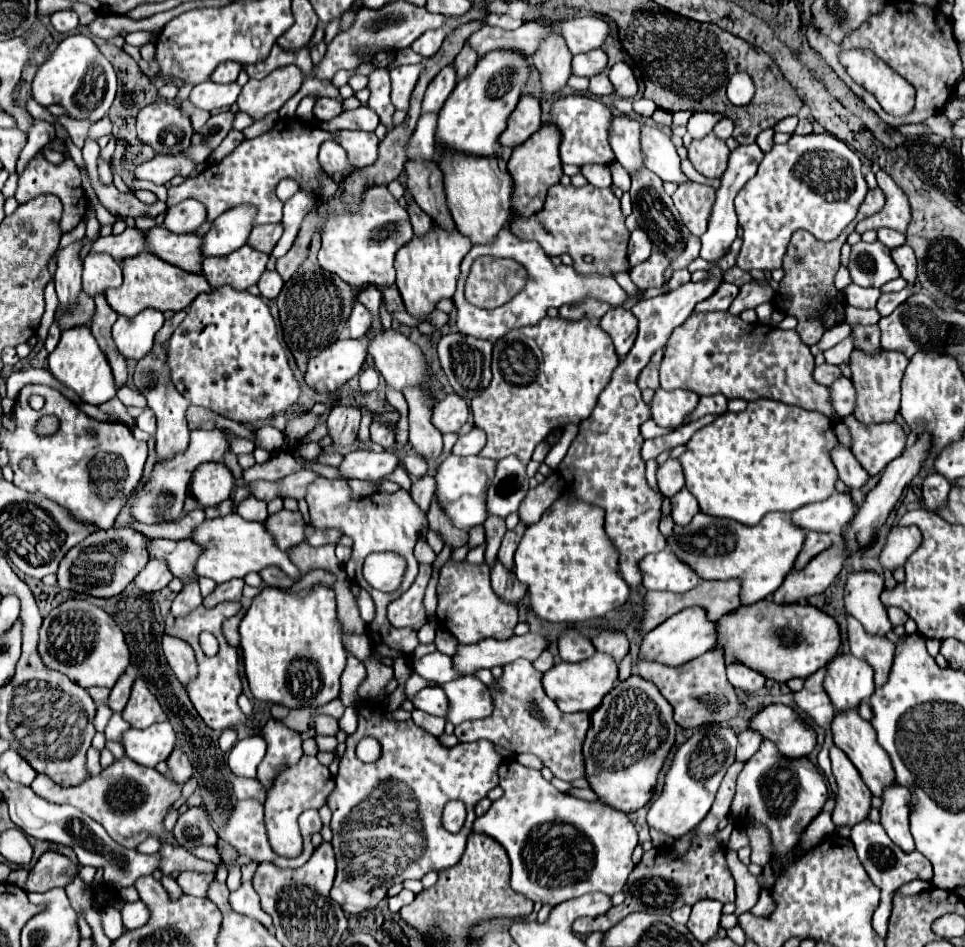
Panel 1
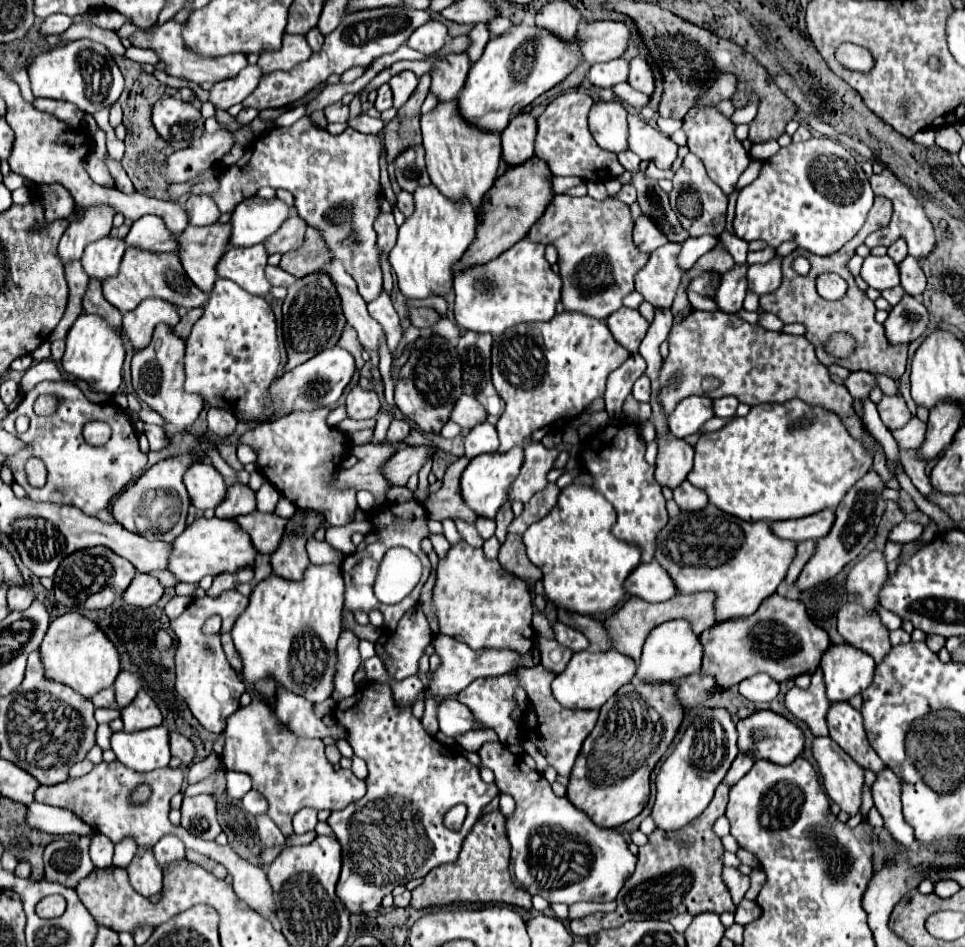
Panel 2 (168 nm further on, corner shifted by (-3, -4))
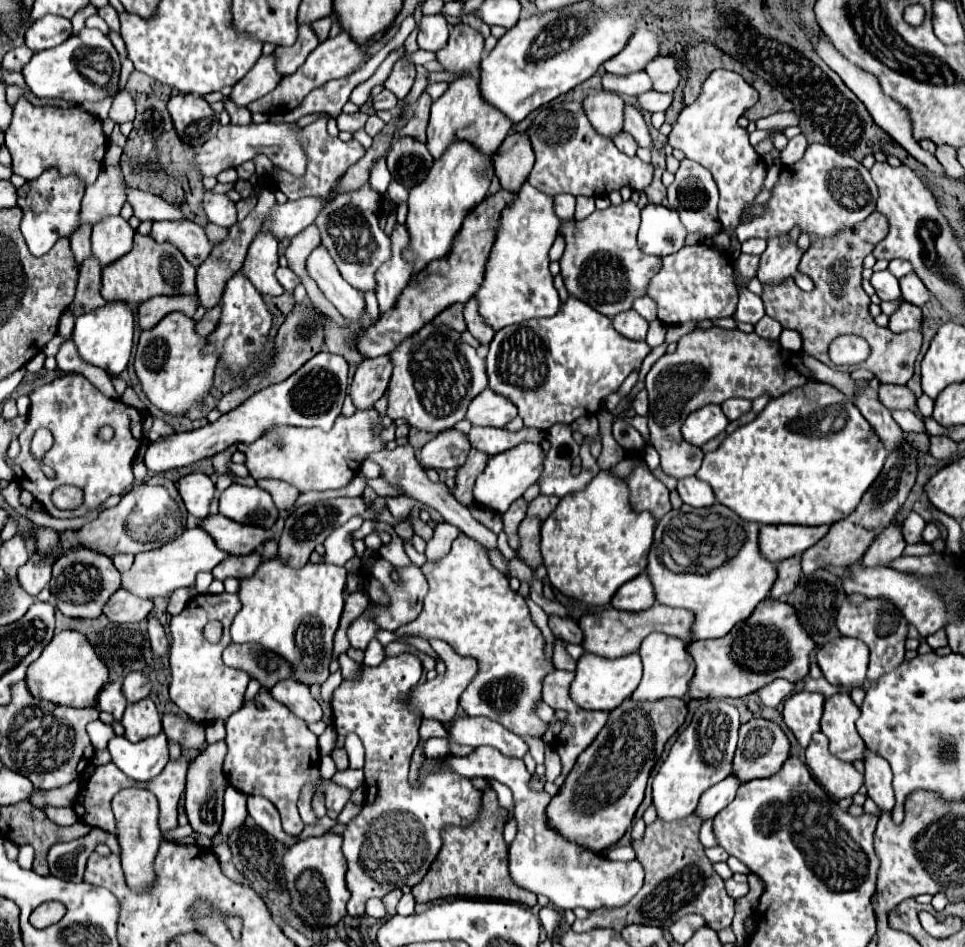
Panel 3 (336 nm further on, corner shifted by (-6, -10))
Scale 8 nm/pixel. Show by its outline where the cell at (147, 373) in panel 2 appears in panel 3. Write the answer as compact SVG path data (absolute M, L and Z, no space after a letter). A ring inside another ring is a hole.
M170 312L160 324L144 330L136 348L136 374L142 384L146 398L168 414L186 414L196 402L204 400L212 386L214 368L218 362L216 354L204 354L208 338L196 332L196 320L182 312Z

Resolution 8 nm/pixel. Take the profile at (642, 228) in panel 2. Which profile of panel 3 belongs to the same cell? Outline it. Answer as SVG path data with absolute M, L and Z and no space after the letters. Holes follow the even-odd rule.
M648 204L642 208L642 224L638 230L638 246L644 254L668 256L684 246L686 234L678 212L660 204Z

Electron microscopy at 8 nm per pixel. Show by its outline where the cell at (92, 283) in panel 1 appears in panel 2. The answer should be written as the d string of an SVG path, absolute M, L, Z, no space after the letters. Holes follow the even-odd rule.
M107 236L85 248L81 264L89 278L107 280L117 276L123 254L125 254L125 242L119 238Z

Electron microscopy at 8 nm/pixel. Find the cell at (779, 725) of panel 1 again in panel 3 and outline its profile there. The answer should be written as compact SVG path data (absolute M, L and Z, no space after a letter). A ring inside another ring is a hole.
M754 718L740 726L738 748L732 760L732 772L738 776L742 784L754 778L768 778L780 770L780 766L786 762L788 756L790 756L790 742L786 734L780 730L780 726L764 718Z

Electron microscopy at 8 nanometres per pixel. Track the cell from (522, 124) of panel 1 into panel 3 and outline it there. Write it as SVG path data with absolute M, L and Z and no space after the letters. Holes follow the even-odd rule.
M526 134L508 136L498 148L496 156L492 156L492 164L502 188L506 192L516 194L534 166L534 152L528 136Z

